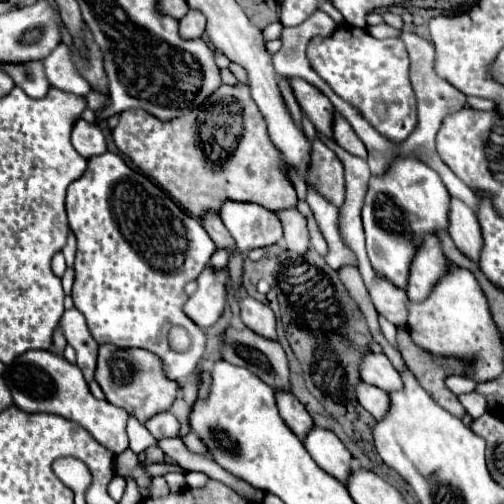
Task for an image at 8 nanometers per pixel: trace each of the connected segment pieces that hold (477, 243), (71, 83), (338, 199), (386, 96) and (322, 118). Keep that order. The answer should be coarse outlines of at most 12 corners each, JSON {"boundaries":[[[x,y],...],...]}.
{"boundaries":[[[451,197],[449,235],[473,261],[481,233],[471,207]],[[59,45],[41,63],[51,87],[85,97],[71,53]],[[321,141],[315,145],[315,181],[333,205],[343,205],[343,165]],[[341,27],[311,67],[391,143],[417,127],[399,38]],[[291,79],[315,129],[331,137],[331,101],[311,83]]]}

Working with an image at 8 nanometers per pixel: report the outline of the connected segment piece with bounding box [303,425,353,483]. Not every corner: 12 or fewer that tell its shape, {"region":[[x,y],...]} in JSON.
{"region":[[313,425],[303,445],[323,471],[345,483],[353,457],[335,433]]}

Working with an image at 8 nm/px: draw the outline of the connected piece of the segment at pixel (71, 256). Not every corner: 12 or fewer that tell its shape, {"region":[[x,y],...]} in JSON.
{"region":[[67,235],[63,255],[67,265],[73,267],[75,261],[75,235]]}

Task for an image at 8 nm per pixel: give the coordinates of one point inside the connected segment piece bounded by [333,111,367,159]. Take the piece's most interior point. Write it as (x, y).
(343, 135)

